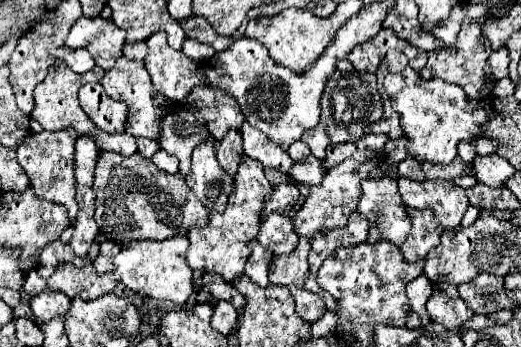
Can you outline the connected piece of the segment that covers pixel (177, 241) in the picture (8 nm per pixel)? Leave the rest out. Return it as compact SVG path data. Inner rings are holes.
M187 236L167 238L163 242L153 240L133 240L127 248L123 248L115 258L115 274L121 284L129 290L157 298L157 300L171 300L175 304L185 304L189 294L193 292L193 270L185 260L185 252L189 248Z

